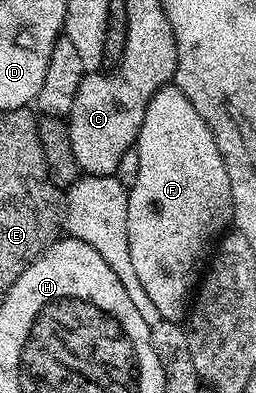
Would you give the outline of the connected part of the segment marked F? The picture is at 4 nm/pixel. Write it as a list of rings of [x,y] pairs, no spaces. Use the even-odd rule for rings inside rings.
[[[174,84],[163,86],[155,93],[153,100],[149,100],[149,108],[145,108],[145,120],[141,124],[137,149],[137,180],[129,188],[128,196],[129,269],[135,273],[144,296],[159,313],[158,317],[163,320],[179,320],[188,309],[189,299],[197,286],[201,263],[209,247],[213,240],[218,239],[232,225],[229,172],[225,172],[225,160],[217,148],[217,140],[209,124],[201,120],[197,108],[189,104],[189,96],[185,96],[185,92],[181,92]]]

